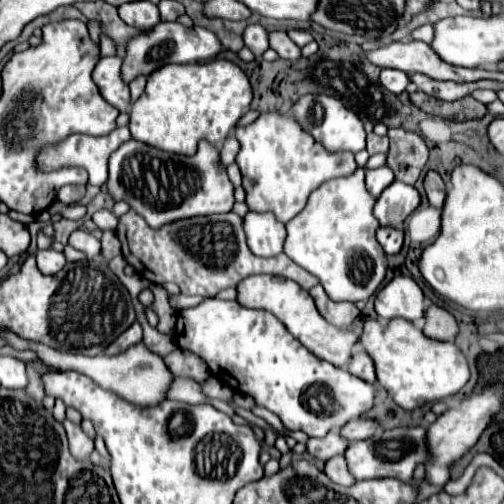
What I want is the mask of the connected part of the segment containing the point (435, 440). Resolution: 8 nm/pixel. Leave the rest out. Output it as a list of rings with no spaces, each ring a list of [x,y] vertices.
[[[498,387],[486,389],[484,393],[476,393],[462,401],[460,407],[448,409],[442,413],[426,431],[426,443],[430,443],[430,463],[426,463],[426,483],[444,485],[450,479],[450,467],[464,453],[468,453],[478,441],[480,433],[488,427],[492,415],[496,415],[502,407],[502,391]]]

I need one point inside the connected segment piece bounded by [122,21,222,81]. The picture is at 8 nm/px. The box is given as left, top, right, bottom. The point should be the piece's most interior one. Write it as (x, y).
(170, 42)

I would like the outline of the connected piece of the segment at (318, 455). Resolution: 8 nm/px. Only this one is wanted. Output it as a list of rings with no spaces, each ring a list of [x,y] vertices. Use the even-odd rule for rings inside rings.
[[[330,431],[330,433],[328,433],[326,437],[322,437],[322,439],[310,437],[308,443],[306,443],[306,451],[308,451],[310,457],[326,461],[326,459],[330,459],[330,457],[334,457],[334,455],[338,455],[338,453],[344,453],[348,445],[350,445],[350,443],[348,443],[346,439],[342,439],[342,437],[338,435],[338,431]]]

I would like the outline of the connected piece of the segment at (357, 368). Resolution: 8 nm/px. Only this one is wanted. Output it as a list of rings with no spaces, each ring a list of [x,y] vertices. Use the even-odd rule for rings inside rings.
[[[360,347],[354,351],[354,355],[352,355],[352,359],[350,359],[350,363],[348,363],[346,369],[348,369],[352,375],[364,379],[366,383],[374,383],[374,381],[376,381],[374,363],[372,363],[372,359],[368,357],[368,353],[366,353],[364,349],[360,349]]]

